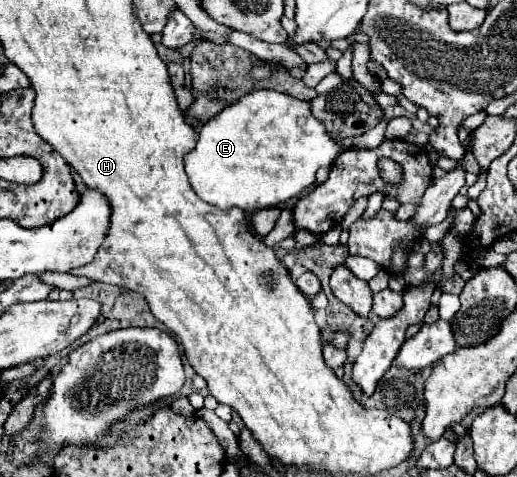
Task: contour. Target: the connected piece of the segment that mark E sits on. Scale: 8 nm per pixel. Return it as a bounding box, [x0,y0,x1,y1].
[186,89,344,211]

